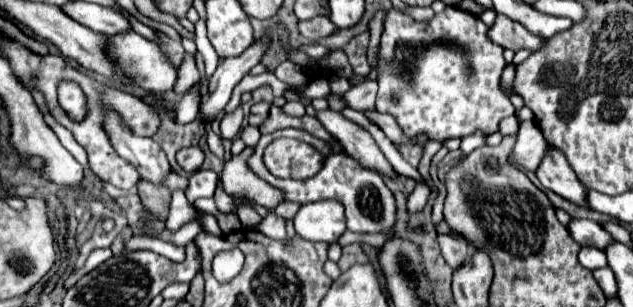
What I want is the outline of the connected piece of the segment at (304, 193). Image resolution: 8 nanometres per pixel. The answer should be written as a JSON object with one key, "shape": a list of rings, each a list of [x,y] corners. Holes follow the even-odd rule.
{"shape":[[[284,128],[284,130],[276,130],[272,134],[266,134],[260,138],[260,142],[256,144],[256,152],[252,154],[252,158],[248,160],[250,168],[260,176],[264,178],[266,182],[270,182],[272,186],[276,188],[282,188],[286,192],[286,198],[288,200],[294,200],[294,202],[316,202],[316,200],[322,200],[322,198],[334,198],[338,202],[342,202],[346,206],[346,218],[348,218],[348,230],[352,232],[384,232],[384,234],[394,234],[396,232],[396,200],[394,200],[394,194],[388,190],[388,186],[384,184],[382,176],[376,174],[376,172],[368,172],[364,170],[356,160],[352,160],[348,154],[332,154],[332,150],[328,148],[328,144],[312,134],[308,134],[306,130],[296,130],[296,128]],[[276,138],[298,138],[302,142],[308,142],[310,146],[314,146],[316,150],[320,150],[324,156],[326,156],[326,162],[324,162],[324,168],[314,176],[314,178],[308,178],[308,180],[284,180],[284,178],[276,178],[270,174],[270,170],[266,168],[264,164],[264,148],[274,142]]]}

